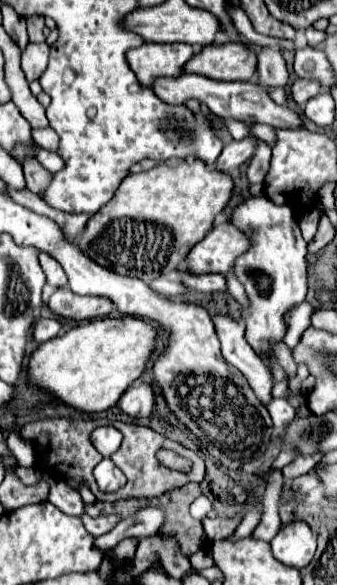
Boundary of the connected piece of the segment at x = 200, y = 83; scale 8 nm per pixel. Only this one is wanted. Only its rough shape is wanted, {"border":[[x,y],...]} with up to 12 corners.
{"border":[[196,73],[154,81],[168,105],[198,99],[222,119],[304,125],[252,81],[214,81]]}

